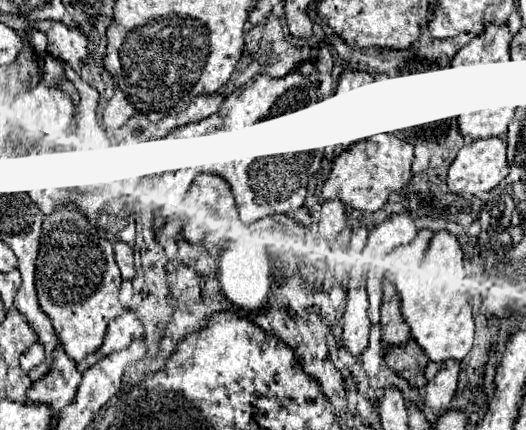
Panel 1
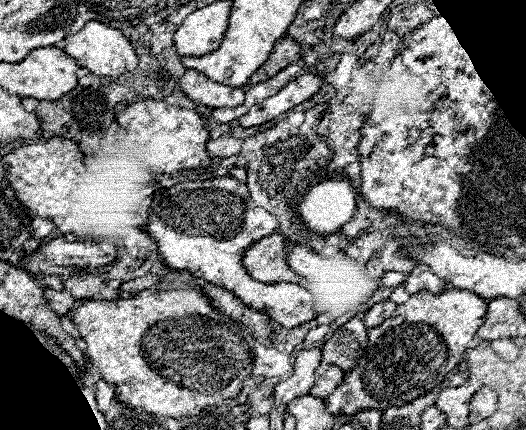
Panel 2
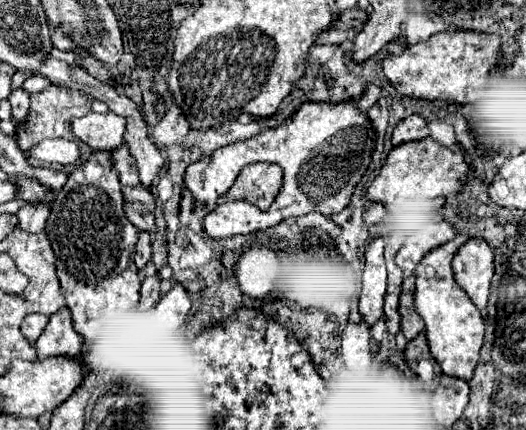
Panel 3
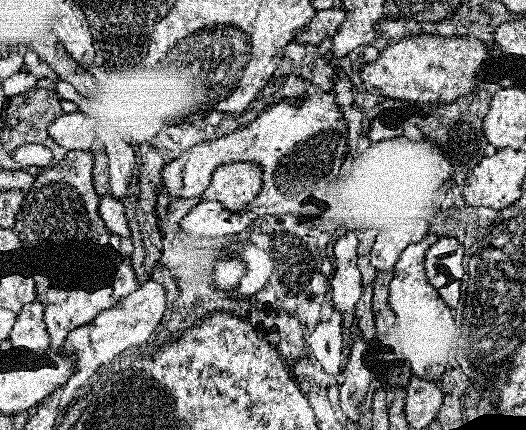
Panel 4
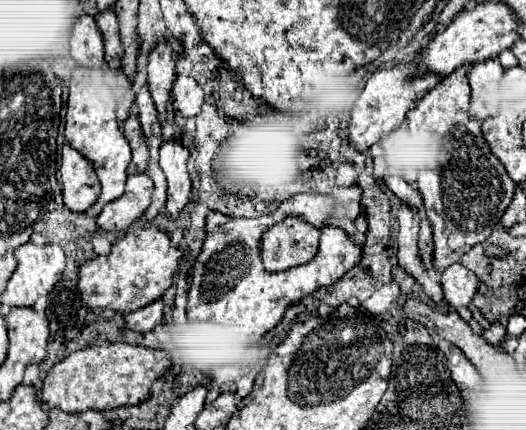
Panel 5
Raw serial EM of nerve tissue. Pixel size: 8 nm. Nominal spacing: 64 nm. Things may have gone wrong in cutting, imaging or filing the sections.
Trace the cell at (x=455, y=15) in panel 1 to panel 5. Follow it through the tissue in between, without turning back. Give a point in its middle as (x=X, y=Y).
(x=9, y=420)

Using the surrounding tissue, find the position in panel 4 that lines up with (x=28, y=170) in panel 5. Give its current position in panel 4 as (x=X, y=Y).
(x=493, y=282)

